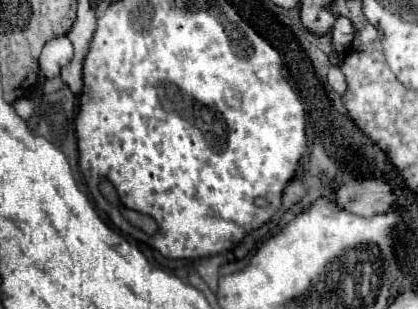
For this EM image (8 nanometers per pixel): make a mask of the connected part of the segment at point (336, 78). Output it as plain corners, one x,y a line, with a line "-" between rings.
331,67
329,69
329,73
327,73
327,81
329,81
329,85
339,93
339,95
343,95
345,93
345,77
343,77
343,73
339,71
339,67

